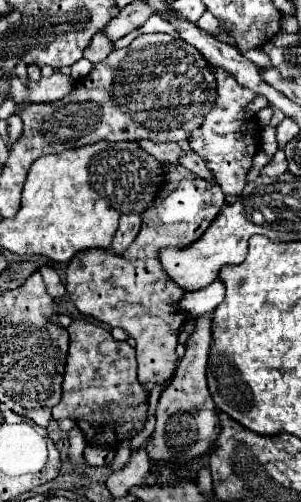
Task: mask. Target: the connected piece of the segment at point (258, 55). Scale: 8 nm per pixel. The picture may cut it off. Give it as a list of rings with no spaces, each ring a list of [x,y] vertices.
[[[252,48],[252,50],[239,50],[250,60],[250,62],[254,62],[256,66],[260,66],[260,68],[266,68],[266,66],[270,66],[270,58],[260,50],[260,48]]]

